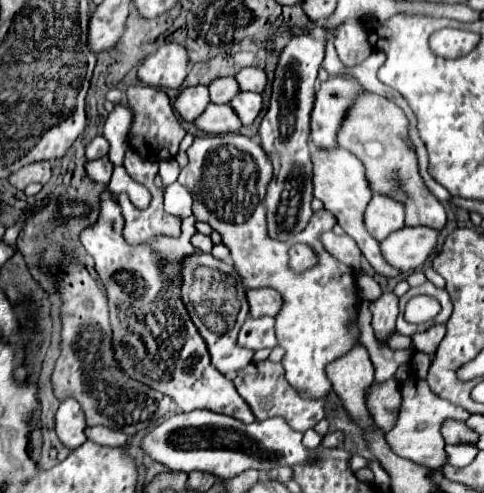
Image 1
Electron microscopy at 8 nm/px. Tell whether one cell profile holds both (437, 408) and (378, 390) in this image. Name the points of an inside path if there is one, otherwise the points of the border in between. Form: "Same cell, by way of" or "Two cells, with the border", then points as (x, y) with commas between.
Two cells, with the border (384, 432), (390, 431), (395, 426), (395, 421), (397, 420), (397, 415), (399, 414), (399, 407), (401, 406), (400, 384)

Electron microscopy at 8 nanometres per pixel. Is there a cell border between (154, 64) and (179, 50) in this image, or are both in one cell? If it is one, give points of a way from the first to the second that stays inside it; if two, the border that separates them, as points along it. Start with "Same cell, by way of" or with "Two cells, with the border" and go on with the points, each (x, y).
Same cell, by way of (166, 61)

